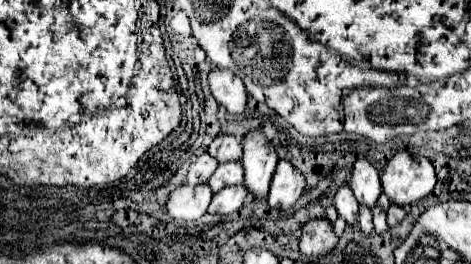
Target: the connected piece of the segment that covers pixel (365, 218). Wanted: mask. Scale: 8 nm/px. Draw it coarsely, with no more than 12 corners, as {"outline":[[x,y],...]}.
{"outline":[[360,206],[358,224],[364,234],[374,230],[372,212]]}

